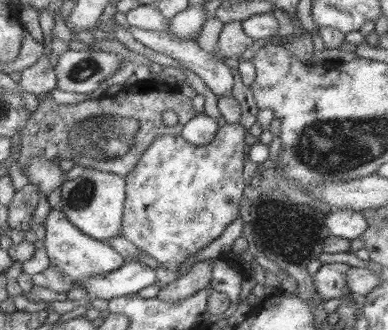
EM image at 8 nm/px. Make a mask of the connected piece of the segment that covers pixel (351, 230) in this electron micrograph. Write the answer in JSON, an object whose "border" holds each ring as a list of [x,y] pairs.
{"border":[[[332,209],[326,214],[324,226],[329,235],[350,241],[359,238],[366,231],[364,216],[360,211],[349,209]]]}

